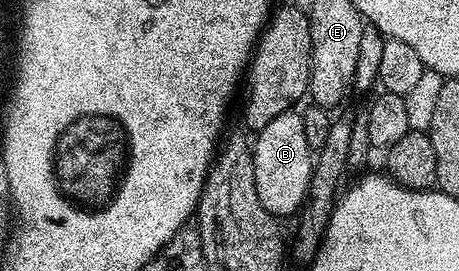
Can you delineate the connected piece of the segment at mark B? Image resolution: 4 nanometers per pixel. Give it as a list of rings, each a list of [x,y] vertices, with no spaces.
[[[297,110],[280,113],[268,122],[252,139],[256,193],[260,193],[260,205],[275,217],[290,215],[299,210],[309,193],[310,175],[314,162],[312,148],[304,135],[304,121]]]

